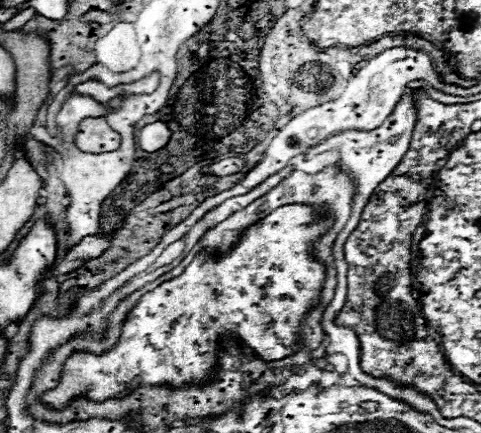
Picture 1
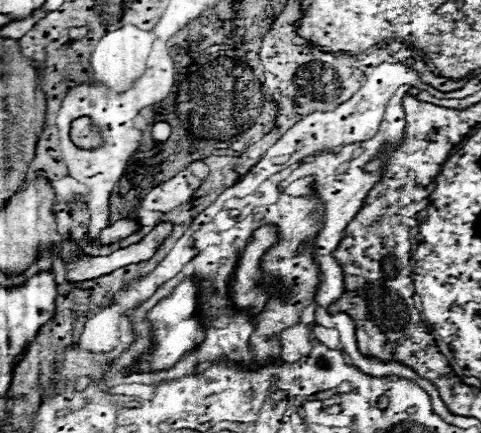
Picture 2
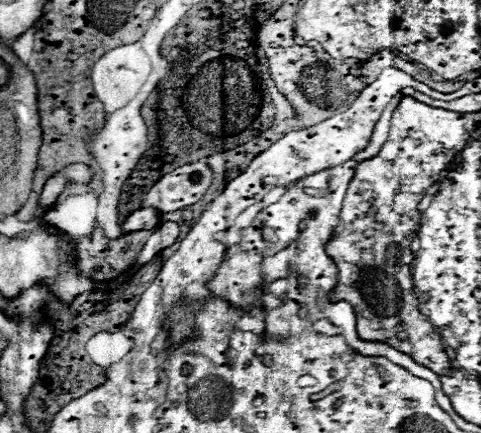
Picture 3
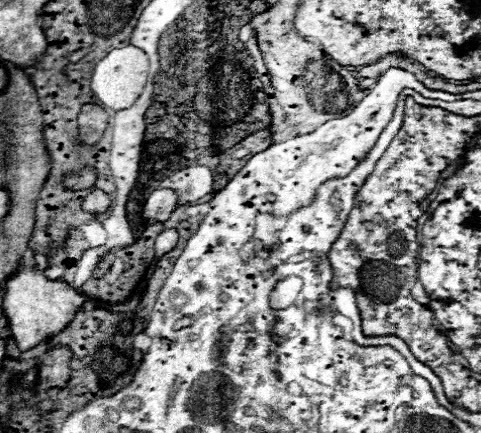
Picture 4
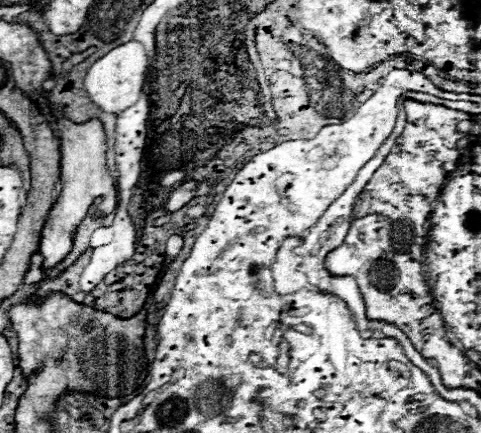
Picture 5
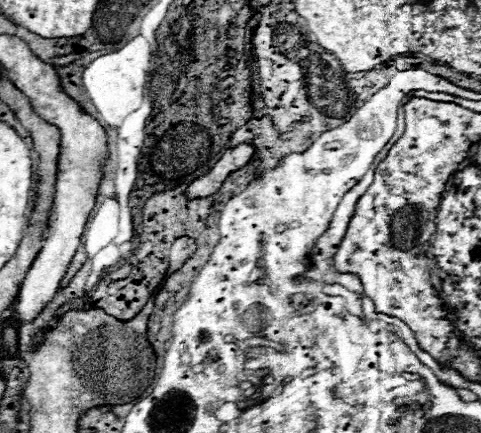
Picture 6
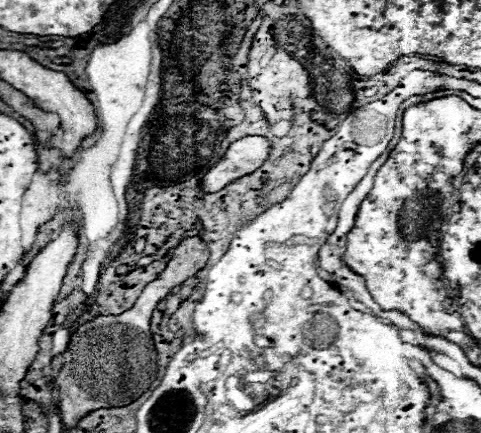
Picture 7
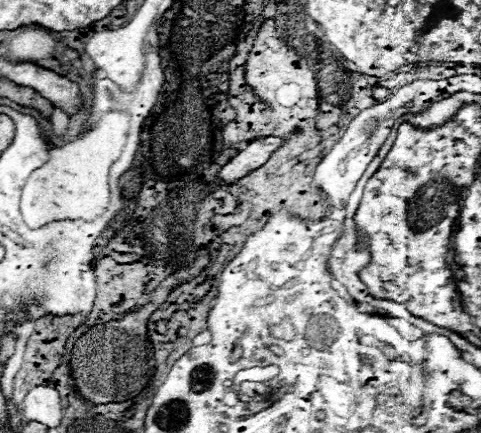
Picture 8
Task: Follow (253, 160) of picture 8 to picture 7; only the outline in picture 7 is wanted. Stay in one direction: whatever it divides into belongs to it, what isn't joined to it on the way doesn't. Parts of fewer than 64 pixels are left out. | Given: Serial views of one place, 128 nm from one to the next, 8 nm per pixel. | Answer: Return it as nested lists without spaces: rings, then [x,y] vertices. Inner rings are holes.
[[[246,136],[236,140],[224,154],[224,158],[204,176],[204,192],[218,192],[238,178],[260,168],[270,154],[272,142],[266,136]]]

